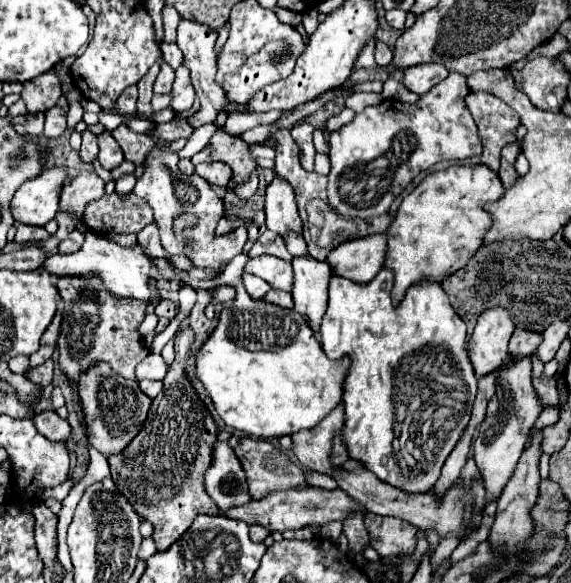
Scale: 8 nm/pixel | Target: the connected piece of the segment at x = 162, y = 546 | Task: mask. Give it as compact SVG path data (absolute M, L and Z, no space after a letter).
M184 327L174 343L176 359L164 377L164 389L152 401L144 427L122 453L108 457L110 477L116 481L120 493L140 517L154 525L152 539L158 551L166 551L180 539L198 515L218 515L216 503L204 489L204 469L208 469L212 461L212 445L218 427L196 397L192 385L184 379L184 361L188 359L188 353L192 353L192 341L192 329Z

